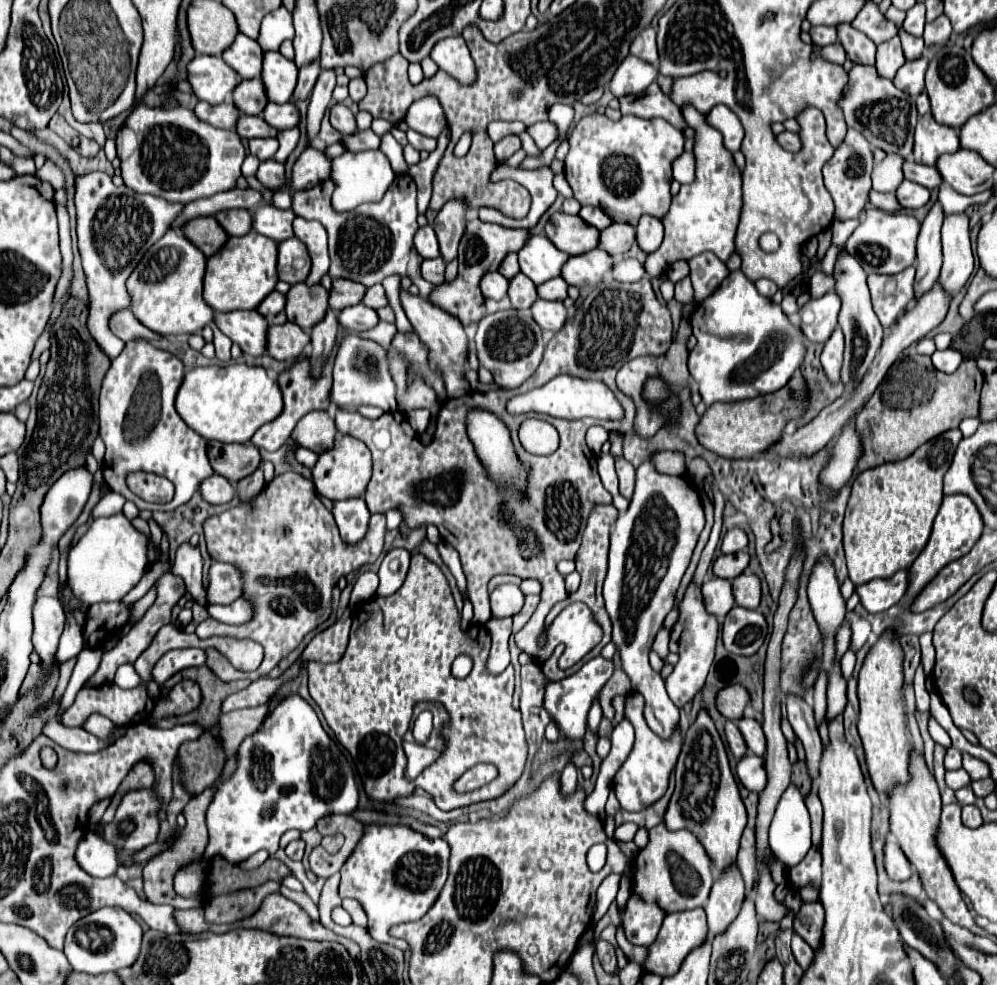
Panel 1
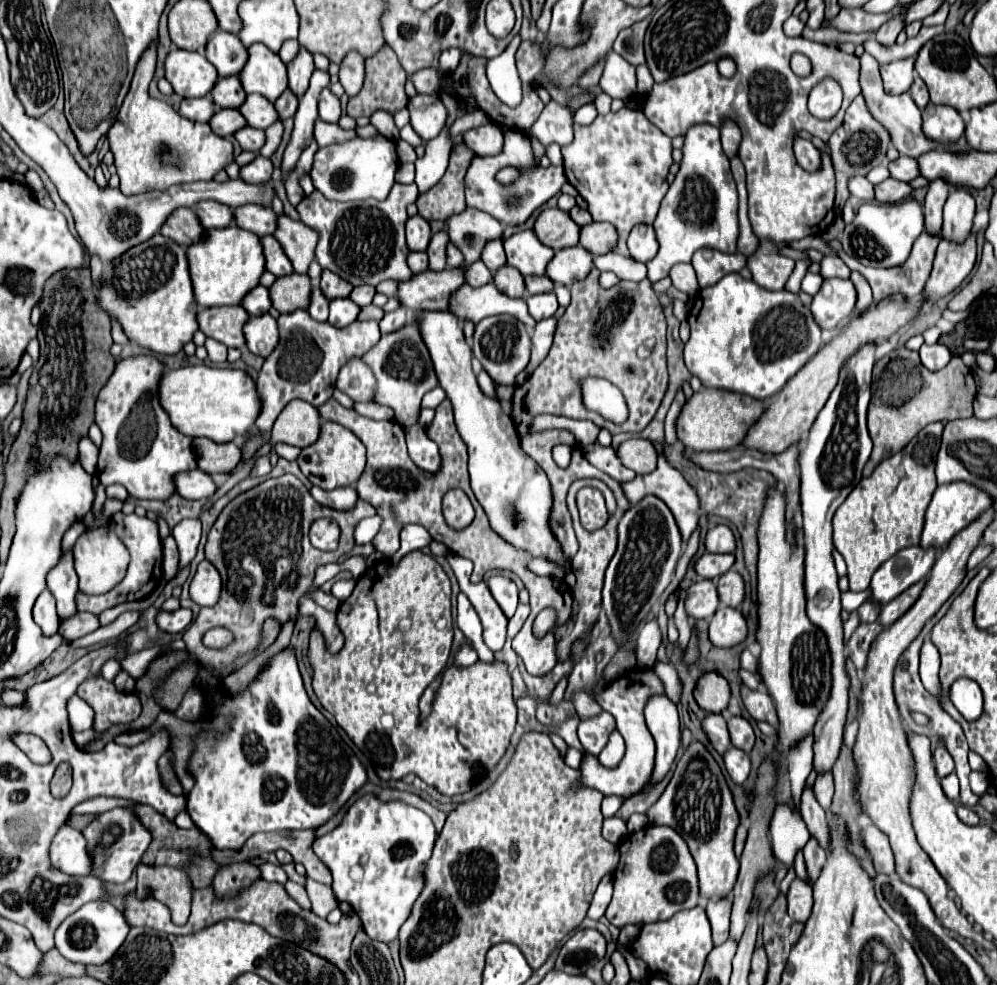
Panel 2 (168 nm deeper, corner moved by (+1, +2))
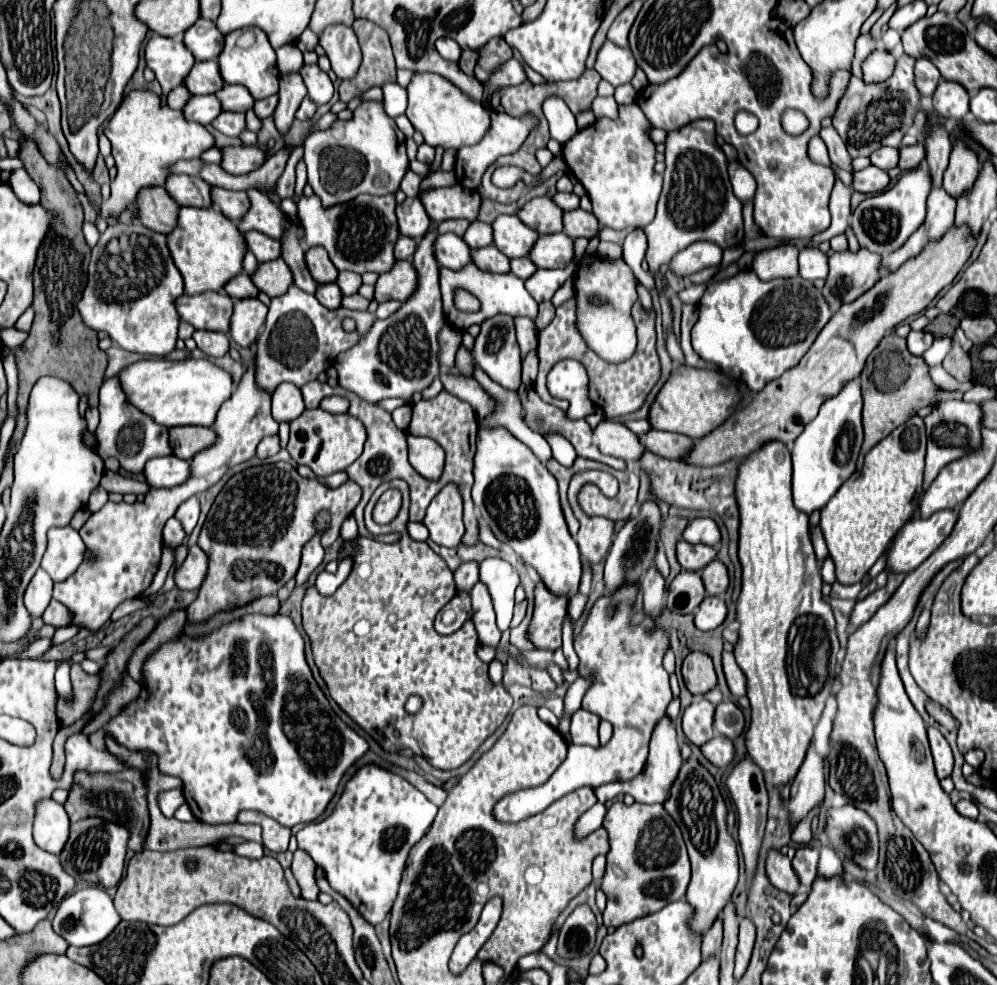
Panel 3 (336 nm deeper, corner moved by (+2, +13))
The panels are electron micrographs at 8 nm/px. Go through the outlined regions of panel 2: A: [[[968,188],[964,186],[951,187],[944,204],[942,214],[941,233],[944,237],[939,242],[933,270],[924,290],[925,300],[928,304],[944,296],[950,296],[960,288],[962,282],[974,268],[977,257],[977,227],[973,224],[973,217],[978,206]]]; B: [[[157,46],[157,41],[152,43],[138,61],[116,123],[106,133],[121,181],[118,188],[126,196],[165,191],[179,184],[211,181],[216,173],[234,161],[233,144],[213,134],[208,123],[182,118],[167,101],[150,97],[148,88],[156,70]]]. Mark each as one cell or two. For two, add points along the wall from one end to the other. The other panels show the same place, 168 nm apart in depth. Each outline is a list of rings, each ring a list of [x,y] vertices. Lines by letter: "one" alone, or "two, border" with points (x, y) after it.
A: two, border (974, 225), (964, 239), (959, 242), (944, 238)
B: one

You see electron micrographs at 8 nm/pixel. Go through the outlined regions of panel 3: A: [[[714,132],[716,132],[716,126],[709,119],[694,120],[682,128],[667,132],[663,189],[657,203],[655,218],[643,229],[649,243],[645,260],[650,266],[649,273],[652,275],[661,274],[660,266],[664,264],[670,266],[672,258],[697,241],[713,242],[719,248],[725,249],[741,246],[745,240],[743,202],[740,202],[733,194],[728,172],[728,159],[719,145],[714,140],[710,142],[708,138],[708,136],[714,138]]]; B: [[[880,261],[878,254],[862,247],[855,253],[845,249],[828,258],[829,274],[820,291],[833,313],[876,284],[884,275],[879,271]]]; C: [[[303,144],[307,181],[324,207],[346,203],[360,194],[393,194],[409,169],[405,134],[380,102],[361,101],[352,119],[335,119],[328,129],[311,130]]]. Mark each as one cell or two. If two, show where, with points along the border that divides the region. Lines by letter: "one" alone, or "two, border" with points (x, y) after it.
A: one
B: one
C: one

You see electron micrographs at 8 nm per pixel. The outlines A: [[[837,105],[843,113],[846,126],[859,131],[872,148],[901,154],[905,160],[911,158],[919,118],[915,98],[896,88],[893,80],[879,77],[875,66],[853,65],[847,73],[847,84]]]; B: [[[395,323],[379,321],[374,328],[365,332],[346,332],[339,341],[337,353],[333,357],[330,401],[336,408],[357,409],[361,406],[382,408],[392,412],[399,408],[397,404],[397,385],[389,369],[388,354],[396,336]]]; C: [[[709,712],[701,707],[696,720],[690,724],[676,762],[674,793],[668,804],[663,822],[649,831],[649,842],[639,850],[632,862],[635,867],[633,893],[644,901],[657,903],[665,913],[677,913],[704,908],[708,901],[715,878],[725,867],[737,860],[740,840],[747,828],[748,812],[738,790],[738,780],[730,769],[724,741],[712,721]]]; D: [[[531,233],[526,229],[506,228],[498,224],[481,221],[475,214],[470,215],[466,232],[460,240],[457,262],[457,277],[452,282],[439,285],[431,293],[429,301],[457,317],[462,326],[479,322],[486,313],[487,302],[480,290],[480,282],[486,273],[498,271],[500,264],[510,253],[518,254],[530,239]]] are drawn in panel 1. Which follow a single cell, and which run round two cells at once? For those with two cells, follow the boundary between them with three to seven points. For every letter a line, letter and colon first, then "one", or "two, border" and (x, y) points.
A: one
B: two, border (357, 333), (362, 337), (372, 338), (389, 351)
C: two, border (662, 822), (672, 830), (688, 828), (697, 837), (705, 852), (713, 861), (714, 878)
D: one

